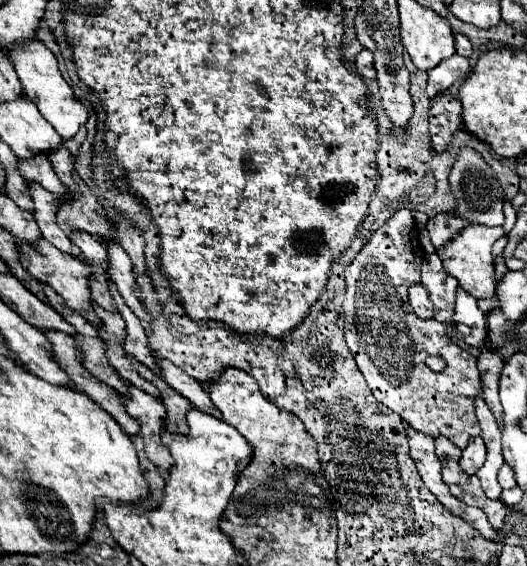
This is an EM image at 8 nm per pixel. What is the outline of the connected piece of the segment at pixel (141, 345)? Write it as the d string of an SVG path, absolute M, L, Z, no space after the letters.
M109 281L109 291L117 303L117 309L121 313L121 317L125 319L125 343L123 343L123 349L125 353L133 355L137 361L141 361L143 365L147 365L149 369L153 369L157 373L157 365L155 365L155 359L153 359L153 351L149 349L149 343L147 343L147 337L145 337L145 327L143 323L135 317L135 313L123 303L121 295L117 293L117 287L113 281Z

